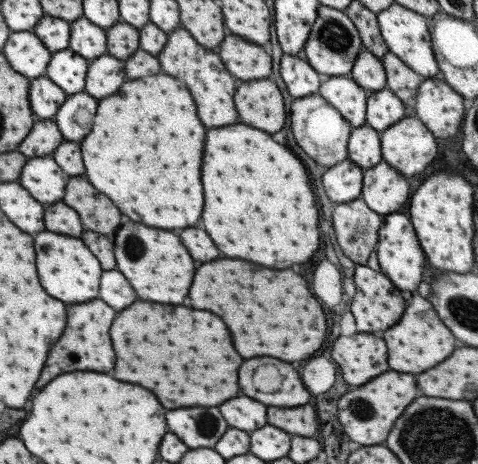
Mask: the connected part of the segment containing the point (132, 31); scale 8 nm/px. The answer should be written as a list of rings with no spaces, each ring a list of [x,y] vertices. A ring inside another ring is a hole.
[[[123,21],[114,23],[105,29],[106,53],[114,58],[125,60],[138,50],[138,29]]]

